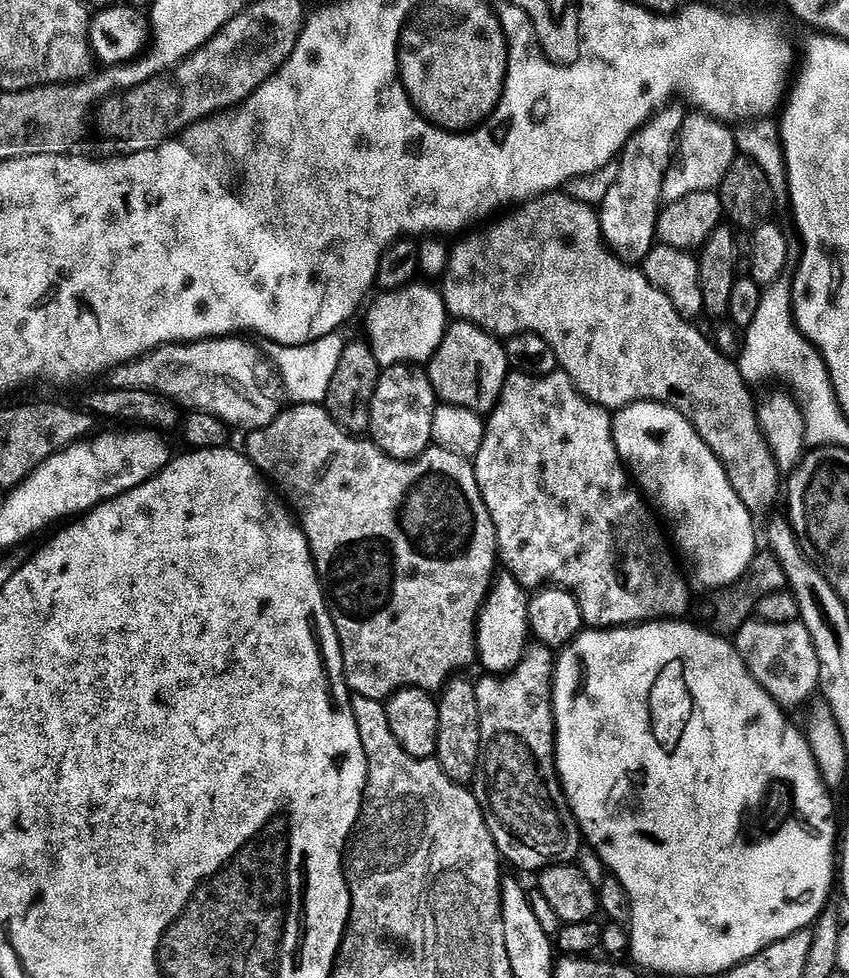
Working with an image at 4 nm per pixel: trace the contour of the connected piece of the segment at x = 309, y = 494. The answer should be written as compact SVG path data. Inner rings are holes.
M301 403L292 407L296 408L285 407L281 410L278 418L270 422L270 426L247 433L246 455L252 461L252 465L259 470L260 475L271 481L282 493L283 499L290 505L295 519L308 540L312 561L316 563L316 572L320 575L320 583L324 586L328 612L332 616L340 639L344 677L349 689L357 696L374 698L381 702L387 701L389 696L399 692L401 688L421 688L433 694L439 693L449 680L463 673L460 672L463 668L477 663L476 626L480 612L484 609L484 600L488 597L488 591L491 590L498 575L496 527L480 493L473 461L467 456L459 456L450 450L435 446L427 448L416 460L395 460L385 454L378 445L373 444L371 439L357 438L353 433L343 432L332 421L332 415L328 413L327 408L318 404Z

